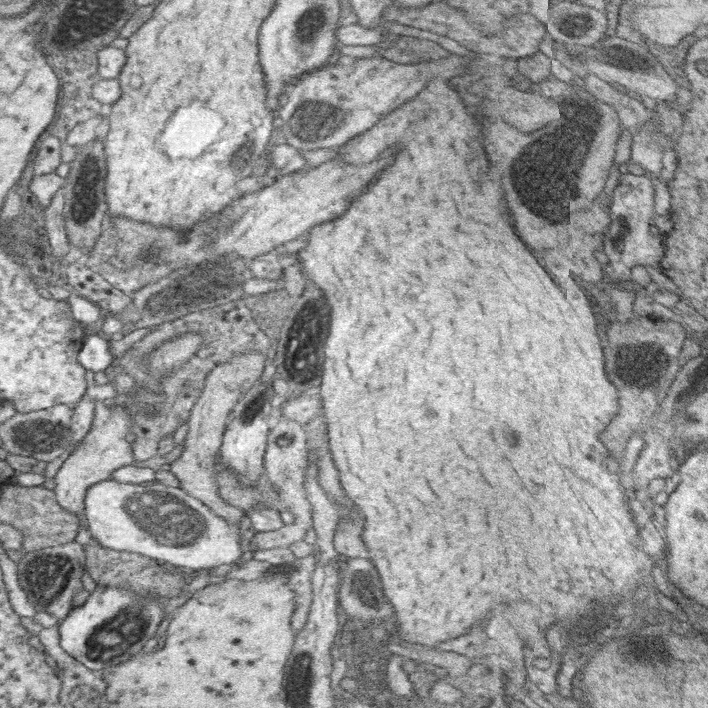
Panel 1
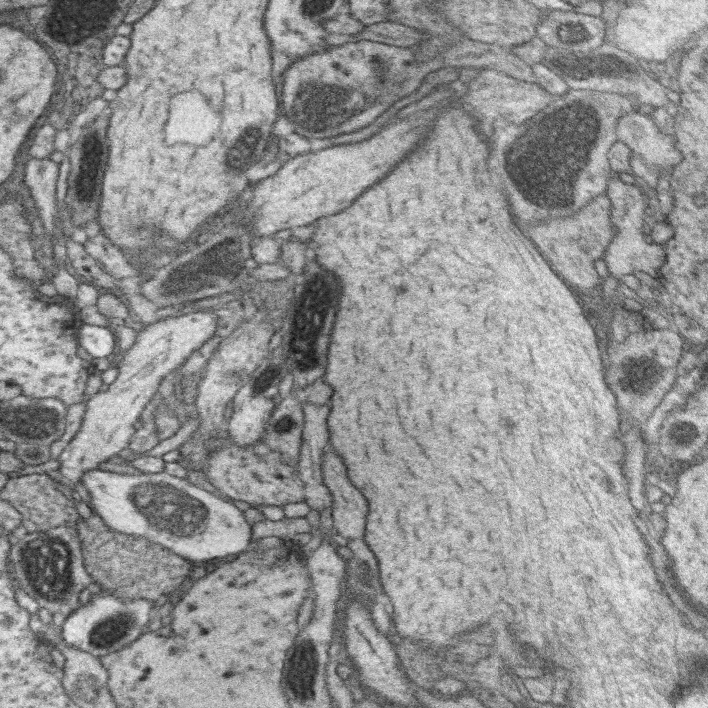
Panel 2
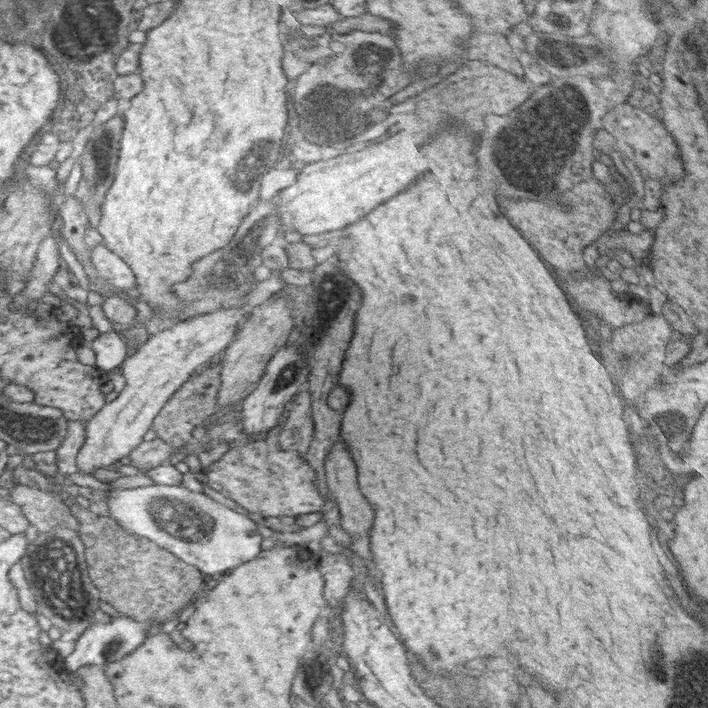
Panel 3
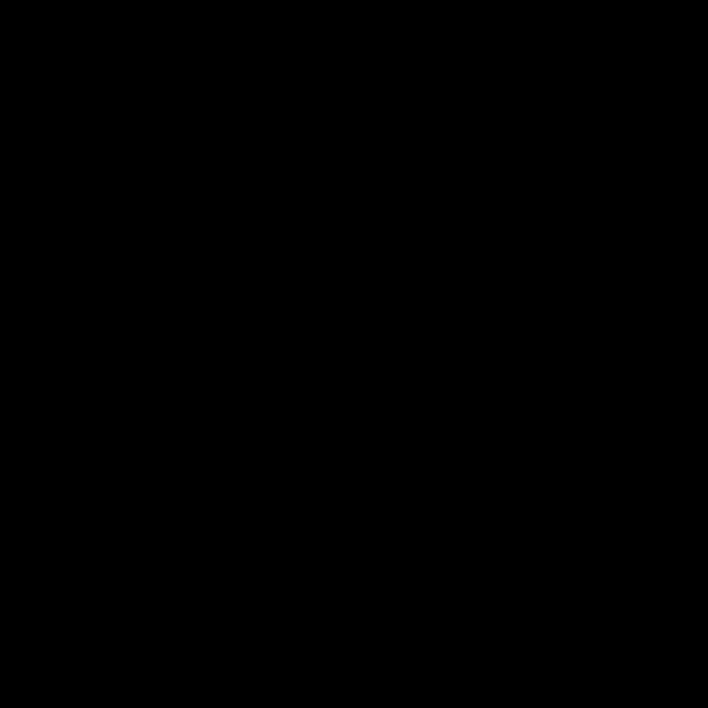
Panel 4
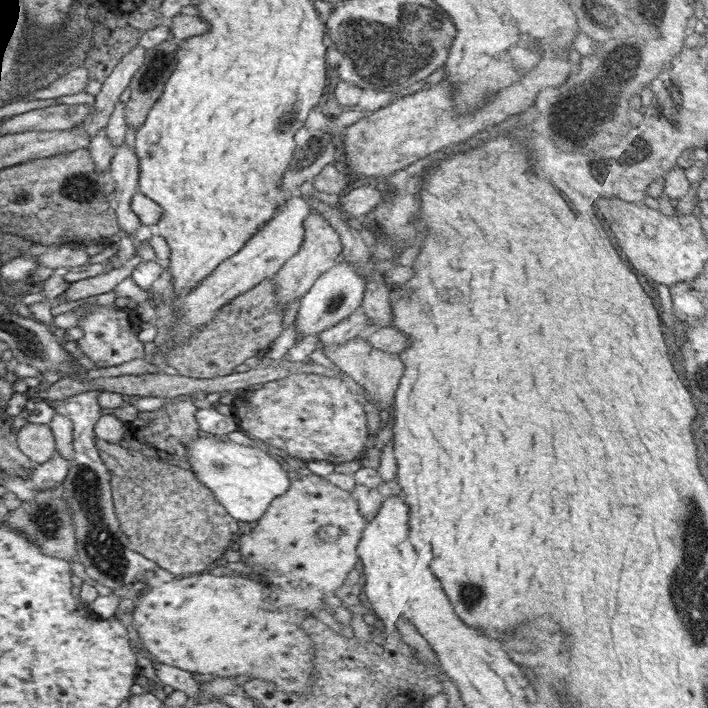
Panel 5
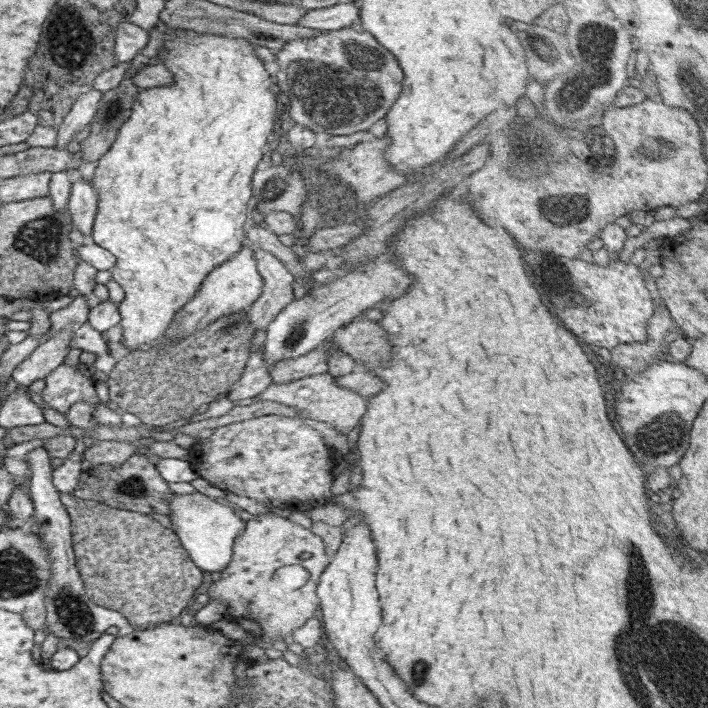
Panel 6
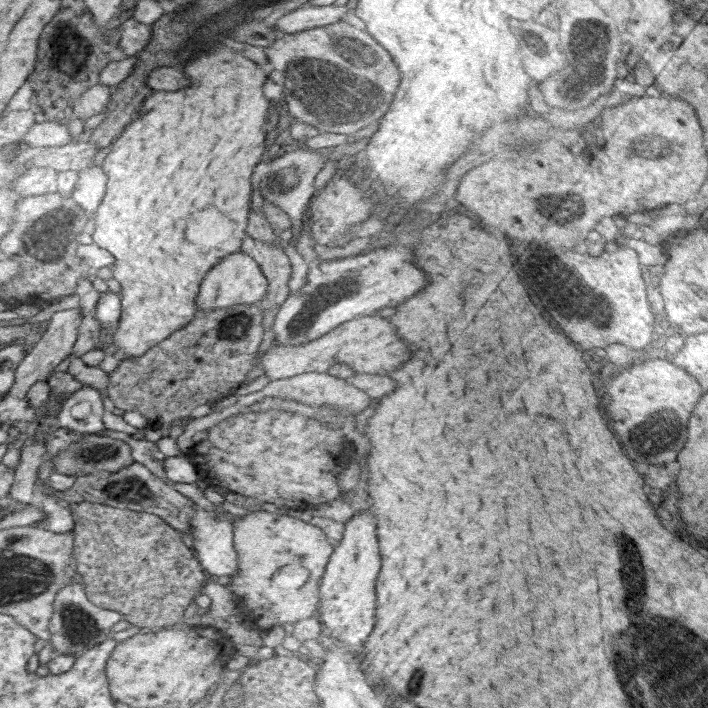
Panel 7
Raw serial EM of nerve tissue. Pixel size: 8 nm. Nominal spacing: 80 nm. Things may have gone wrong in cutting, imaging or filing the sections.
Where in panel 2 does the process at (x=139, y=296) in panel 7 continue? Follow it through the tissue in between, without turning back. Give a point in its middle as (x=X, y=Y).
(x=198, y=107)

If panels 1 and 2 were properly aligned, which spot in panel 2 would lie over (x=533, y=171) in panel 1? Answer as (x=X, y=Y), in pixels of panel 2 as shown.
(x=533, y=159)

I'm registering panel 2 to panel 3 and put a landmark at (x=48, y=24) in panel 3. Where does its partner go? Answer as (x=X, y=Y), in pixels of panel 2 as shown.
(x=39, y=14)

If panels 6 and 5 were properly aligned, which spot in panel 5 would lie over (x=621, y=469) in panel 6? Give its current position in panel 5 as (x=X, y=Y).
(x=674, y=407)

